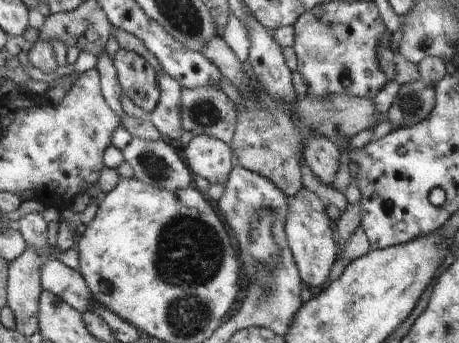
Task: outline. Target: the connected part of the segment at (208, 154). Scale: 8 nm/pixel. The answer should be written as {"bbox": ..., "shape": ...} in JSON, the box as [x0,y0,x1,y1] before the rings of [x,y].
{"bbox":[184,135,232,184],"shape":[[[198,135],[191,139],[184,150],[188,168],[198,176],[202,176],[213,184],[222,184],[228,180],[230,171],[232,170],[232,150],[231,145],[208,135]]]}

